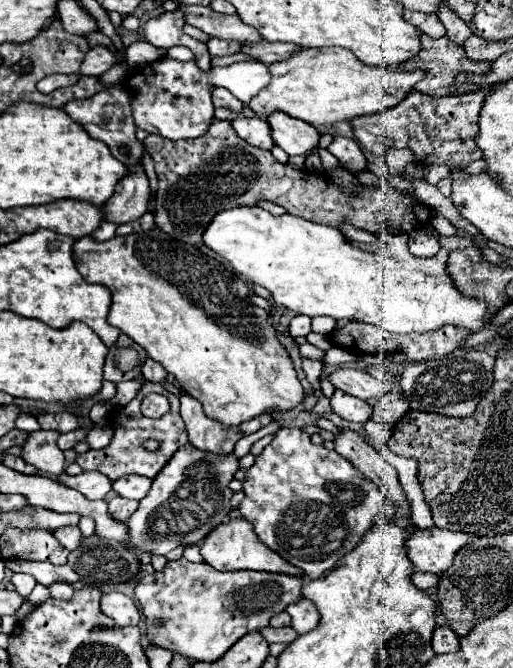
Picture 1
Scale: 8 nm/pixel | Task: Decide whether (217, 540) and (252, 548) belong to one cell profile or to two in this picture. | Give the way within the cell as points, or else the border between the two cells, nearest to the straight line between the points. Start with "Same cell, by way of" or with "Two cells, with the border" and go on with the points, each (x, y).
Same cell, by way of (239, 543), (250, 546)

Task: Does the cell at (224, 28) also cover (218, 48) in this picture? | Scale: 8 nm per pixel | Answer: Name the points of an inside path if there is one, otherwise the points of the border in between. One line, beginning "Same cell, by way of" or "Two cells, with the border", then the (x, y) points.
Two cells, with the border (211, 38), (220, 38), (226, 41), (238, 42), (241, 48)

